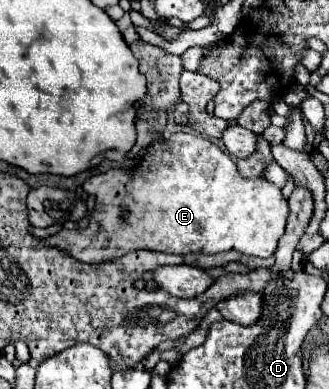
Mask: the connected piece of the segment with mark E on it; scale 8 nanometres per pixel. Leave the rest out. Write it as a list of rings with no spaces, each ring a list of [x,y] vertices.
[[[175,133],[169,141],[161,141],[161,143],[151,143],[147,147],[147,155],[143,157],[143,161],[131,171],[127,173],[125,169],[109,169],[107,173],[103,175],[97,175],[97,177],[89,177],[85,183],[83,183],[83,191],[95,199],[95,205],[93,205],[93,213],[91,213],[91,219],[89,219],[89,225],[85,229],[75,229],[75,231],[67,231],[67,229],[61,229],[57,235],[51,235],[43,241],[49,243],[49,247],[57,247],[61,251],[65,251],[67,255],[71,255],[73,259],[81,261],[81,263],[91,263],[91,265],[99,265],[99,263],[105,263],[105,261],[113,261],[113,259],[119,259],[121,255],[127,255],[131,251],[139,251],[139,249],[147,249],[147,251],[161,251],[161,253],[175,253],[175,255],[187,255],[187,253],[221,253],[221,251],[239,251],[239,253],[245,253],[245,255],[255,255],[255,257],[269,257],[271,253],[275,253],[275,247],[277,247],[277,239],[285,233],[285,225],[287,225],[287,217],[289,217],[289,205],[287,201],[283,199],[281,195],[281,189],[275,187],[271,181],[267,179],[243,179],[241,175],[237,175],[237,165],[235,161],[231,159],[229,153],[225,153],[221,147],[217,147],[215,143],[211,143],[209,139],[205,137],[199,137],[199,135],[193,135],[193,133]]]

